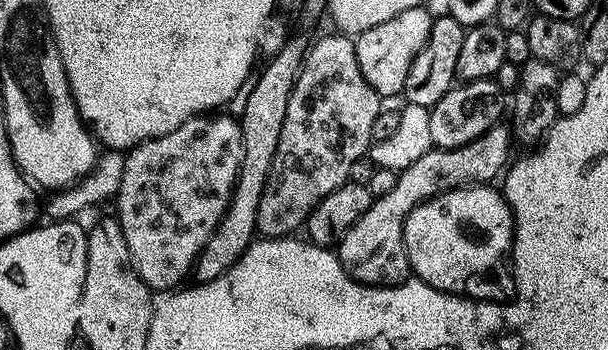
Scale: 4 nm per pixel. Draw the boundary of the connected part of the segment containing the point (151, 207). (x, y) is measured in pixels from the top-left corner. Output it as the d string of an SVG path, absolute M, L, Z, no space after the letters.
M223 116L191 118L181 124L177 132L169 132L151 142L142 142L127 154L117 195L117 221L125 232L125 244L129 244L133 268L139 273L139 279L153 292L175 292L184 285L182 282L194 271L201 252L231 207L243 159L243 127L236 119L234 122L231 118L219 117Z

